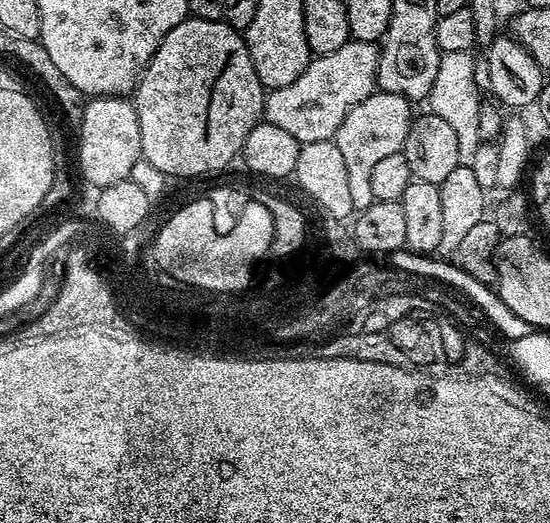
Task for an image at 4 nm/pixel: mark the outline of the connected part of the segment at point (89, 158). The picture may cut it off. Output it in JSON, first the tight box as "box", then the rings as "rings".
{"box":[77,97,142,187],"rings":[[[94,97],[86,100],[79,129],[81,150],[77,153],[77,161],[81,164],[82,175],[96,187],[126,180],[131,167],[142,160],[137,106],[132,100],[125,97]]]}

